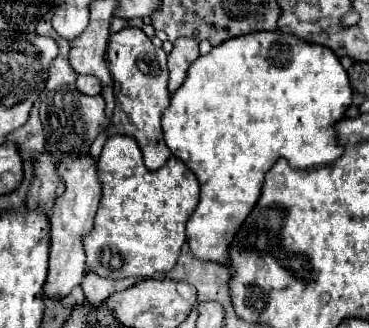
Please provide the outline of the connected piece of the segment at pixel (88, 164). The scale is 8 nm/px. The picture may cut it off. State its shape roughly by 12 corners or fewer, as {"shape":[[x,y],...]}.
{"shape":[[91,155],[59,163],[45,295],[85,275],[83,237],[101,197]]}

